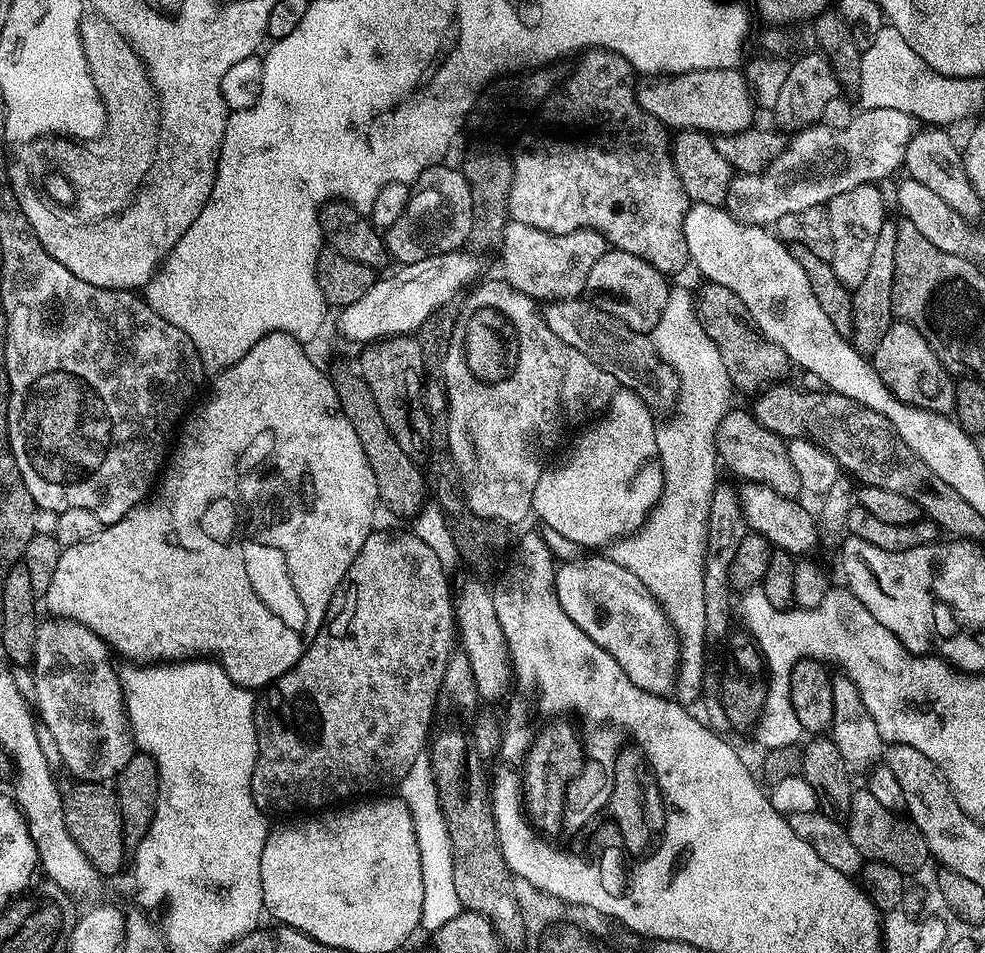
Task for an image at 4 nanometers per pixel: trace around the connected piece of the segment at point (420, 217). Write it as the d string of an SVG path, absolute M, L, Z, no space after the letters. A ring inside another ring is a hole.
M447 163L432 164L411 185L406 202L406 210L402 210L402 218L394 222L384 233L384 243L389 257L392 256L400 264L415 266L426 258L441 256L447 252L461 251L469 243L471 234L471 194L461 169L447 168Z

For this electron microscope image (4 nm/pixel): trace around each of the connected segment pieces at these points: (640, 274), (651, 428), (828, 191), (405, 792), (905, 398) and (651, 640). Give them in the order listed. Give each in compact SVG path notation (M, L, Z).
M609 250L594 262L590 269L590 278L586 289L587 299L597 304L606 314L617 316L630 330L650 334L654 326L658 326L658 318L662 318L662 310L666 310L666 298L670 291L665 273L654 270L642 258L634 258L634 254L626 254Z
M616 391L599 419L579 433L581 436L573 442L564 460L558 461L553 468L552 465L545 467L538 478L532 499L535 519L540 519L547 531L557 532L568 540L569 545L584 548L580 550L600 550L603 544L612 546L640 531L663 493L663 472L656 441L658 424L652 420L655 420L654 414L641 399L632 392Z
M877 108L857 111L846 130L827 128L819 122L801 128L763 172L733 175L723 207L741 224L775 226L785 214L826 206L838 194L854 190L854 186L876 184L901 171L906 146L917 130L917 121L910 114Z
M422 754L410 766L406 778L398 785L398 795L406 802L414 830L418 838L418 858L422 858L422 918L420 928L425 933L436 932L462 911L458 894L454 890L454 862L450 850L450 838L446 830L446 814L436 795L436 782L430 775L430 760Z
M894 322L882 338L878 350L870 354L872 369L882 378L882 382L903 404L921 408L927 412L948 414L956 406L956 384L951 372L934 354L930 342L922 338L917 328L907 322Z
M584 554L581 560L568 560L562 563L556 570L555 590L558 602L562 606L562 610L566 610L566 614L570 618L570 622L574 622L574 626L578 626L578 630L585 632L594 642L598 642L598 646L602 646L602 650L606 650L606 654L610 654L614 658L614 662L618 662L618 666L622 666L622 670L626 670L626 678L630 678L630 682L634 682L634 686L638 686L642 690L646 690L655 696L668 696L669 693L677 687L678 669L680 666L680 637L678 633L672 629L672 623L668 620L667 614L661 608L659 601L652 596L650 590L646 588L628 569L623 569L618 562L612 560L604 554Z

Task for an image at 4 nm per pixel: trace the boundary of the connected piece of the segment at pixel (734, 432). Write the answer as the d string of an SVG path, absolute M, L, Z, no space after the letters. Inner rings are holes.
M728 411L718 426L716 450L723 467L728 467L734 475L741 476L741 481L761 484L783 496L799 497L801 491L798 474L790 463L784 437L766 430L755 416L744 412Z

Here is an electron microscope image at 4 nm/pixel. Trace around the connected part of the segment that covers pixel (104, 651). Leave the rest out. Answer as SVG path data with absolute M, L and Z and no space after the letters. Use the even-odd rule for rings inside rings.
M49 615L48 620L41 619L36 626L36 637L34 638L34 658L30 665L31 672L34 676L35 693L34 708L38 713L39 723L42 725L43 731L53 736L54 744L58 746L61 755L61 762L65 769L72 771L77 781L80 782L108 782L117 776L126 766L126 762L130 762L130 758L134 755L134 741L130 731L130 725L124 711L124 692L120 689L120 673L114 667L112 669L112 660L110 649L105 644L103 638L98 634L94 634L86 626L82 626L73 620L67 620L61 616Z

